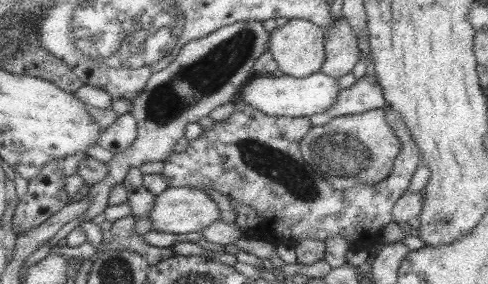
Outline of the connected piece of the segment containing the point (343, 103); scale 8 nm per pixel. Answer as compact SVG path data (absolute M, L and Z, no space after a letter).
M365 76L351 87L340 91L330 110L309 117L313 126L322 126L340 115L363 114L366 111L383 109L386 99L379 82Z

